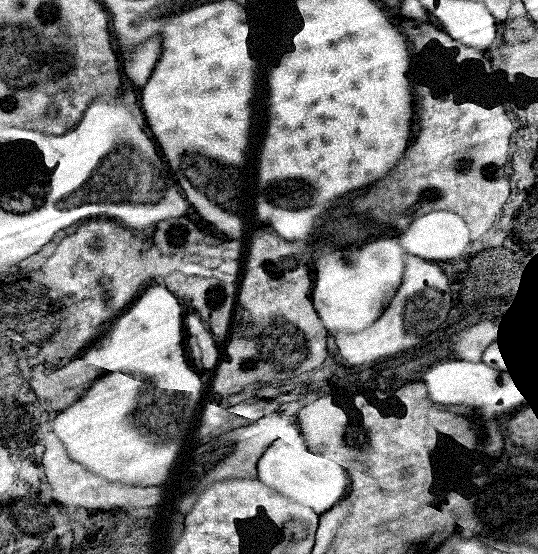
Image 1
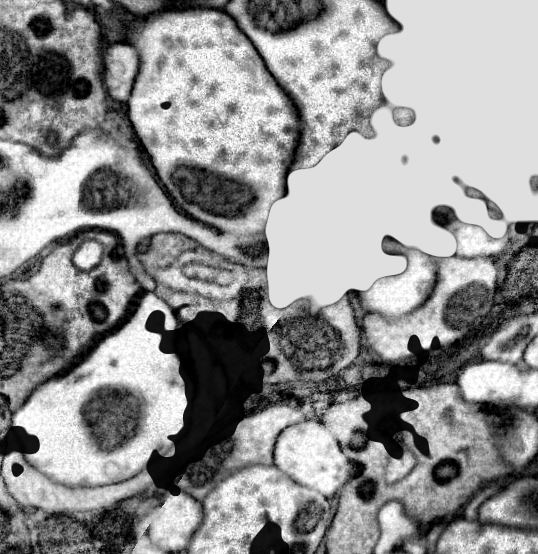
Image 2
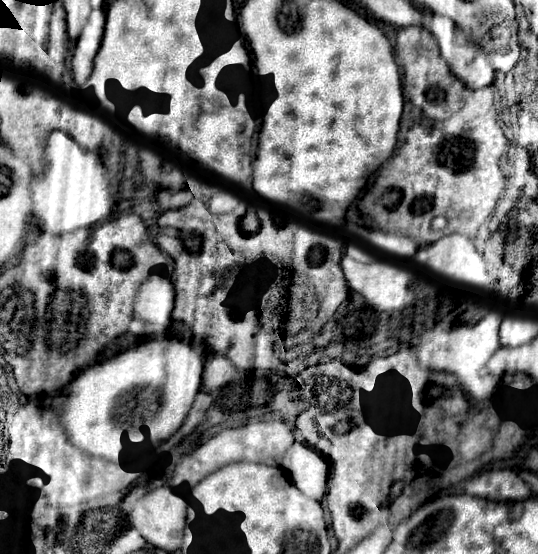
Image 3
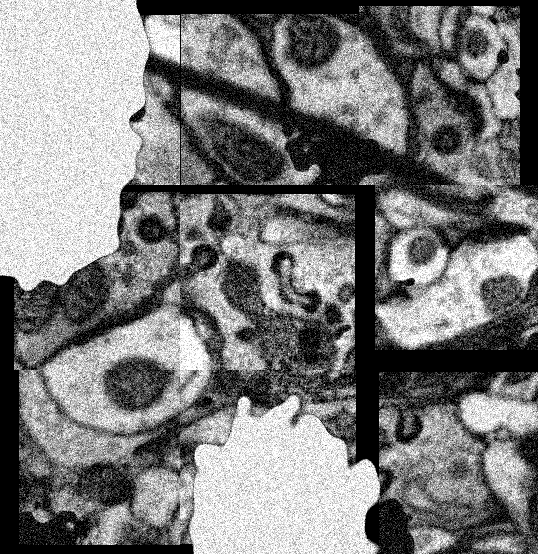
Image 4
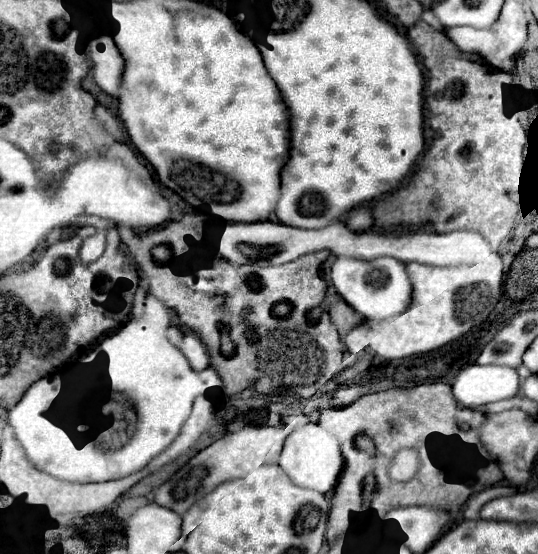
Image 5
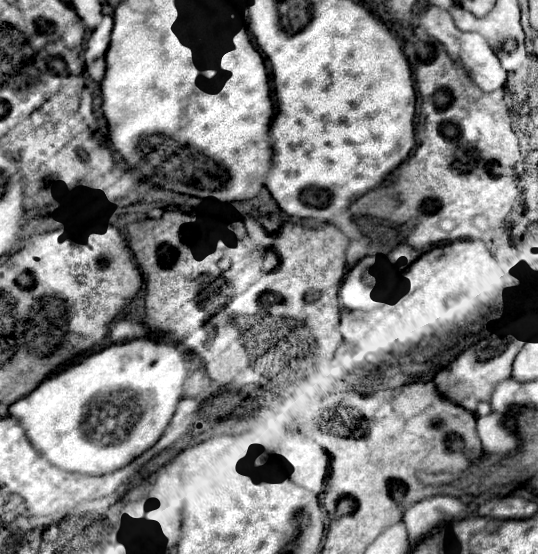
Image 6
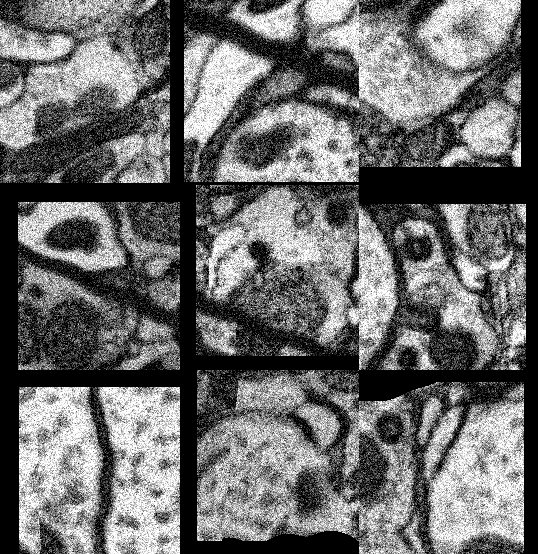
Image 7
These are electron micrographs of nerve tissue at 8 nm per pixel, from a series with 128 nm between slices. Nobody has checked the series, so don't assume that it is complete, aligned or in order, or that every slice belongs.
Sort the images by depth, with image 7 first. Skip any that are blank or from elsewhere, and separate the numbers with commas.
7, 3, 6, 4, 5, 2, 1

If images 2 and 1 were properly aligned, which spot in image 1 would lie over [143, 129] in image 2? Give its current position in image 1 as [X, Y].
[155, 117]

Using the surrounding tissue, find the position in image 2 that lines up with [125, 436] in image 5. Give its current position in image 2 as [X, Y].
[127, 437]

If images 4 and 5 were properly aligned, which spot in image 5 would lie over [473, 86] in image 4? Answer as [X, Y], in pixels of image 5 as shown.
[473, 37]

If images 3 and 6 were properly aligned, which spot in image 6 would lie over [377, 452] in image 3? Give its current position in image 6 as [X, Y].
[389, 474]

